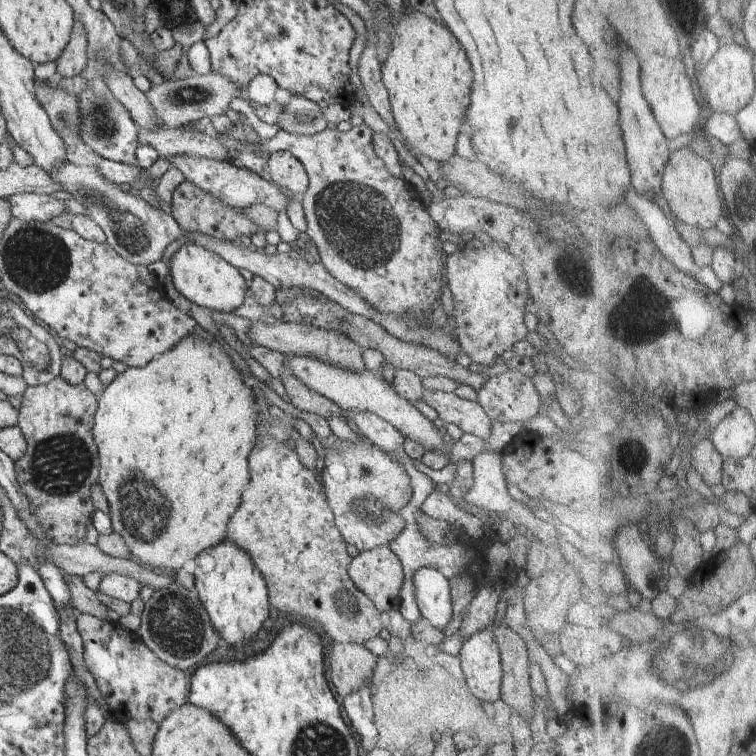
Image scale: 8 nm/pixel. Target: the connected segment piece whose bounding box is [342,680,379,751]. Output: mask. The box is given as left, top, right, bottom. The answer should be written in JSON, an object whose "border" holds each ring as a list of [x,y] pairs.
{"border":[[[366,680],[358,690],[354,690],[352,694],[343,697],[344,712],[350,718],[352,728],[356,730],[356,734],[360,736],[360,744],[368,751],[376,747],[377,736],[372,722],[372,702],[370,700],[370,690],[372,687],[371,680]]]}

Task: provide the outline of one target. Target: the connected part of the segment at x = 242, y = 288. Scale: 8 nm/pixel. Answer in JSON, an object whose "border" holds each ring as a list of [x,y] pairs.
{"border":[[[188,242],[172,256],[168,266],[176,290],[198,306],[211,311],[230,313],[247,301],[249,282],[244,280],[237,268],[212,250]]]}

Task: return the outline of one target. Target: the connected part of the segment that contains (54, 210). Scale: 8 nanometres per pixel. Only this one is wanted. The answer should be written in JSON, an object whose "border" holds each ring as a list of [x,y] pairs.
{"border":[[[19,193],[12,195],[8,202],[11,205],[12,217],[23,222],[32,220],[49,222],[63,212],[68,212],[64,206],[64,201],[54,198],[52,195]]]}

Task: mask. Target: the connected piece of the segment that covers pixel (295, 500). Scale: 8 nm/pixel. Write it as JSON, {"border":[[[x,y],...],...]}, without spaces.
{"border":[[[262,434],[262,438],[256,442],[254,450],[250,452],[250,474],[252,474],[252,478],[250,478],[248,488],[246,488],[244,494],[242,494],[240,508],[237,508],[237,511],[230,517],[227,530],[228,536],[226,536],[226,538],[230,540],[230,542],[234,542],[238,548],[242,548],[242,550],[252,558],[252,562],[254,562],[254,566],[260,570],[260,574],[264,576],[266,586],[268,587],[270,605],[274,608],[278,608],[280,612],[288,612],[288,616],[290,612],[304,616],[302,620],[304,623],[316,621],[322,628],[328,630],[328,634],[332,636],[332,640],[336,640],[336,643],[365,643],[367,640],[376,638],[383,628],[381,612],[378,612],[378,609],[374,606],[370,598],[361,590],[358,590],[358,587],[348,574],[347,568],[353,558],[350,557],[346,551],[345,540],[336,526],[334,512],[332,512],[330,505],[327,503],[324,483],[322,484],[322,482],[320,482],[321,476],[318,475],[316,469],[310,470],[310,468],[306,468],[306,466],[300,462],[297,452],[294,452],[288,444],[284,446],[282,442],[276,442],[276,438],[272,438],[272,436],[268,436],[268,434]]]}

